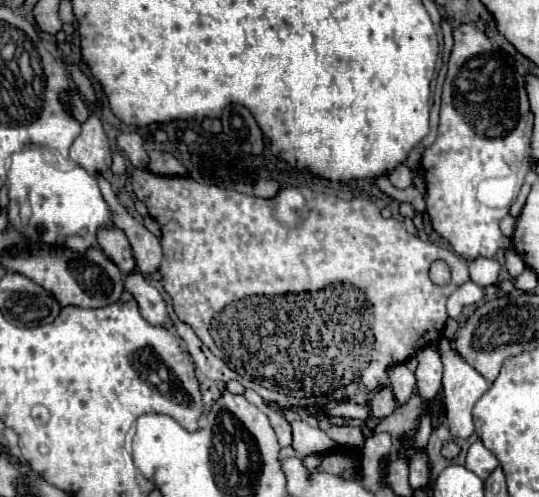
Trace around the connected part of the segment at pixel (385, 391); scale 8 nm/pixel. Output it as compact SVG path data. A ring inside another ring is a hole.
M383 387L371 401L371 413L373 413L373 417L381 419L381 417L391 415L397 409L397 405L399 403L397 403L391 387Z

